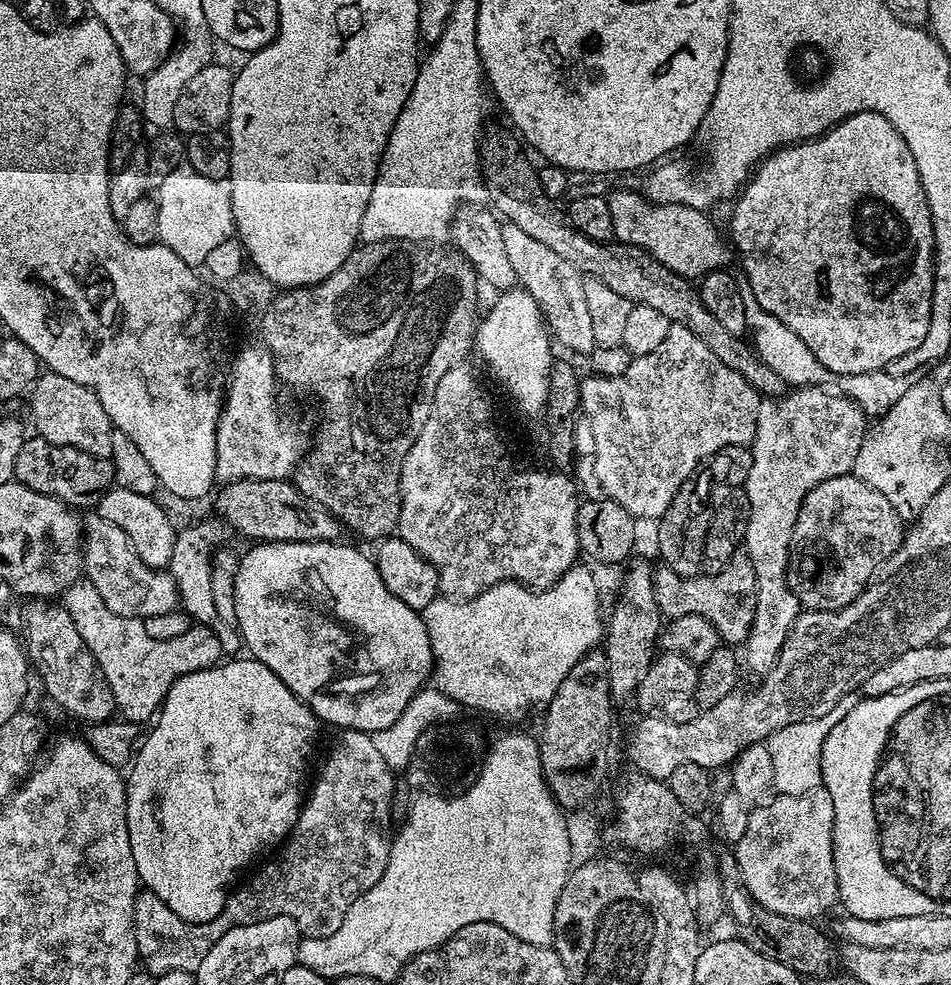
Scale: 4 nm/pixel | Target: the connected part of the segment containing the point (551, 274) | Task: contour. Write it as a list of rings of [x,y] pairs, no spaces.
[[[504,222],[501,223],[501,228],[506,255],[514,269],[516,283],[530,294],[530,298],[534,298],[534,302],[538,302],[551,339],[559,347],[561,344],[572,352],[591,353],[596,343],[583,290],[585,277],[574,266],[570,266],[570,262],[565,262],[560,255],[554,254],[554,250],[549,250],[542,242],[530,238],[530,234],[518,230],[518,226]]]

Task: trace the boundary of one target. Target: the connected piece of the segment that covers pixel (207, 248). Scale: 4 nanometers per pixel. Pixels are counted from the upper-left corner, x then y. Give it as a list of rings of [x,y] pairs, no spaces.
[[[187,166],[174,170],[165,180],[159,181],[154,199],[158,206],[159,243],[165,244],[182,262],[193,266],[203,266],[206,257],[221,242],[233,239],[236,231],[232,186],[228,180],[202,178]]]

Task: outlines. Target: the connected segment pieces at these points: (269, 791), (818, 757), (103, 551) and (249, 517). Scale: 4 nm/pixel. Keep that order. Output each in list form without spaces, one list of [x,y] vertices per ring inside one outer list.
[[[245,658],[245,660],[227,660],[228,659],[225,659],[223,662],[217,664],[215,668],[198,670],[194,674],[186,674],[182,678],[178,678],[178,682],[174,682],[174,686],[170,686],[164,703],[161,704],[160,711],[155,717],[154,723],[151,725],[153,728],[150,729],[149,732],[147,729],[146,735],[141,739],[134,753],[134,759],[130,764],[132,769],[130,769],[129,772],[126,772],[126,791],[124,793],[124,797],[126,798],[126,822],[128,823],[128,833],[130,834],[130,850],[134,854],[136,875],[139,876],[141,885],[143,885],[147,891],[153,892],[158,898],[162,898],[162,902],[166,902],[166,906],[170,906],[170,910],[174,910],[174,914],[178,914],[178,918],[182,918],[191,924],[205,924],[214,918],[218,918],[218,914],[226,906],[226,902],[228,901],[230,893],[233,891],[234,885],[241,879],[239,876],[242,875],[243,872],[263,854],[263,852],[270,851],[269,853],[271,853],[273,849],[283,845],[284,841],[288,839],[289,834],[292,833],[292,827],[298,822],[300,810],[303,808],[306,799],[306,789],[310,784],[310,772],[308,776],[308,755],[312,752],[312,743],[315,742],[316,735],[319,734],[320,728],[322,729],[321,721],[317,720],[316,715],[314,715],[314,713],[312,713],[312,711],[310,711],[310,709],[308,709],[307,706],[286,687],[282,682],[282,678],[278,678],[278,674],[274,674],[274,670],[270,670],[262,662],[258,662],[251,658]]]
[[[856,692],[846,694],[830,710],[830,714],[822,714],[822,718],[814,718],[810,722],[794,722],[794,726],[782,726],[766,743],[770,750],[770,759],[774,765],[774,786],[781,796],[797,796],[821,787],[822,784],[822,746],[826,742],[826,734],[854,710],[858,696]]]
[[[95,514],[85,515],[82,520],[82,572],[94,590],[98,590],[102,602],[106,602],[106,610],[114,610],[122,618],[144,621],[154,615],[177,611],[180,603],[171,571],[146,566],[138,558],[130,538],[114,522],[106,522],[106,518]]]
[[[232,480],[215,493],[216,512],[229,529],[249,536],[252,542],[333,542],[341,539],[342,526],[318,504],[297,491],[288,480]]]

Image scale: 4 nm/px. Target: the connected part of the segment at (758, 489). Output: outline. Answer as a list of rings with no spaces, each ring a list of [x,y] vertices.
[[[793,387],[782,396],[761,399],[758,406],[758,426],[750,445],[752,450],[750,478],[746,478],[742,485],[742,492],[748,495],[749,504],[749,508],[748,504],[746,508],[748,525],[742,528],[742,548],[748,553],[754,566],[756,579],[754,626],[742,645],[742,664],[745,669],[767,670],[774,666],[788,637],[788,629],[794,626],[802,611],[798,598],[788,584],[788,551],[792,549],[794,522],[798,522],[798,510],[806,494],[810,494],[810,490],[814,490],[818,482],[826,482],[826,478],[847,476],[851,473],[854,458],[858,458],[858,449],[862,447],[864,434],[869,427],[863,409],[850,397],[827,387]]]

